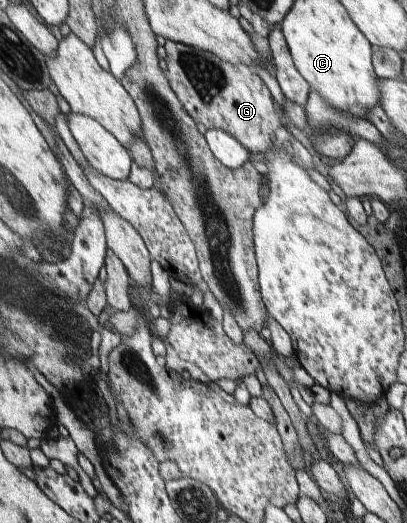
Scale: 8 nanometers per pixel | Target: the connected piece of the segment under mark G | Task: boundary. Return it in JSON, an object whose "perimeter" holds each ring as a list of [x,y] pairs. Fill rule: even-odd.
{"perimeter":[[[167,40],[164,47],[167,57],[163,61],[170,85],[178,95],[180,102],[183,103],[184,110],[198,124],[202,124],[207,130],[216,129],[232,135],[243,143],[250,153],[265,153],[273,148],[274,134],[282,126],[282,122],[278,118],[278,110],[274,106],[272,94],[258,73],[254,74],[250,68],[246,68],[246,65],[226,62],[207,50],[191,47],[184,43]]]}

